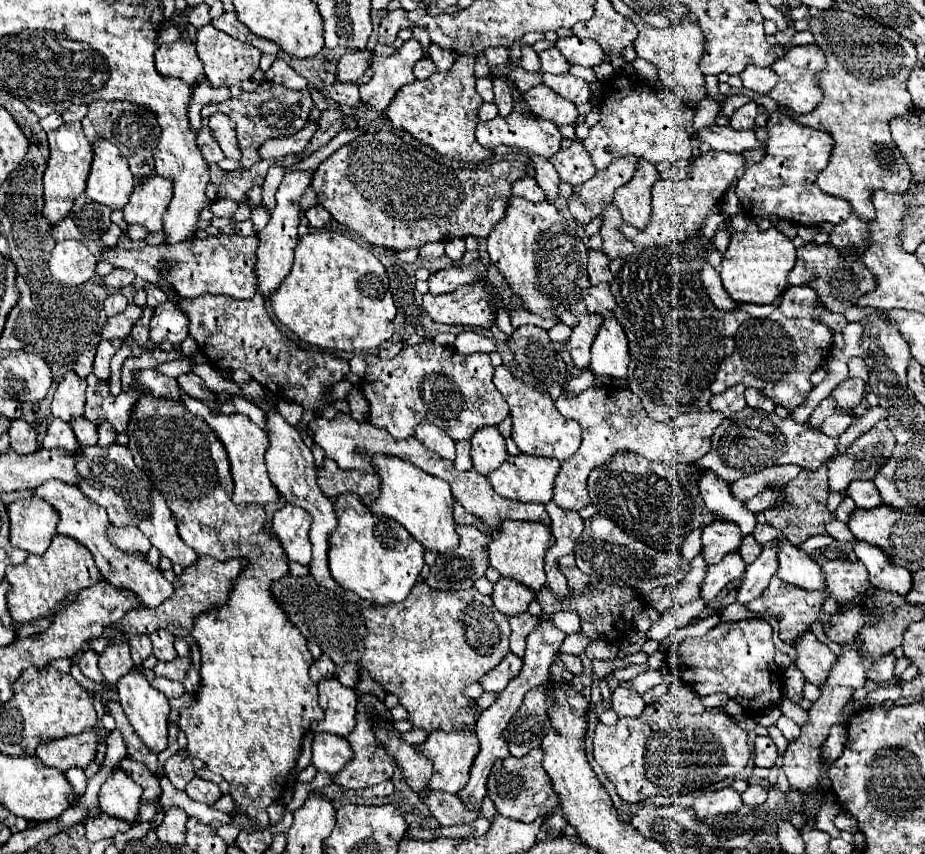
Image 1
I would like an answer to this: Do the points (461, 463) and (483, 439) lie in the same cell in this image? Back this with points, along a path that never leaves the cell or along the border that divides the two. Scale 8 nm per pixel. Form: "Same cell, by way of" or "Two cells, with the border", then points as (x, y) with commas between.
Two cells, with the border (470, 440), (472, 445), (471, 455), (473, 467)

